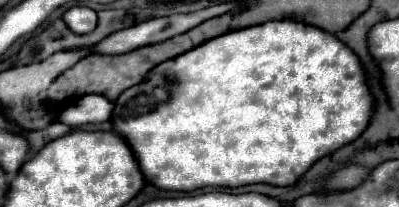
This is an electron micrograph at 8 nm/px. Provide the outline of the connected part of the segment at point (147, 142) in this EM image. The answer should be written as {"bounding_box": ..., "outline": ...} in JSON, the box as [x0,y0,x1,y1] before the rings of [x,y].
{"bounding_box":[111,20,373,190],"outline":[[[281,20],[281,22],[267,22],[251,28],[241,28],[227,32],[219,38],[211,38],[203,42],[201,46],[179,54],[175,60],[167,60],[161,66],[153,68],[147,78],[133,88],[127,88],[117,100],[111,114],[113,130],[131,146],[133,156],[139,164],[139,170],[147,184],[153,184],[157,188],[165,190],[197,190],[205,186],[223,186],[223,188],[237,188],[243,184],[253,182],[269,182],[275,186],[289,186],[295,184],[301,174],[307,172],[307,168],[317,162],[319,158],[331,154],[333,150],[341,148],[343,144],[353,142],[359,138],[359,134],[367,128],[369,118],[373,112],[373,96],[365,84],[365,72],[361,68],[359,58],[339,40],[335,40],[333,34],[323,32],[321,28],[307,26],[303,22],[295,20]]]}

